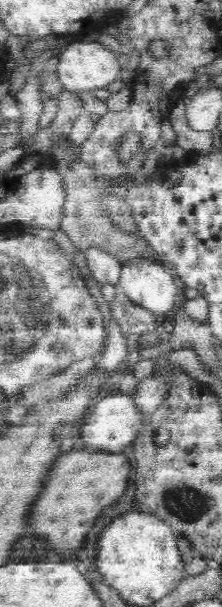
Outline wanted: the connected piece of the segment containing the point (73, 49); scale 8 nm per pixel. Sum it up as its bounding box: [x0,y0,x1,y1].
[58,41,121,93]

